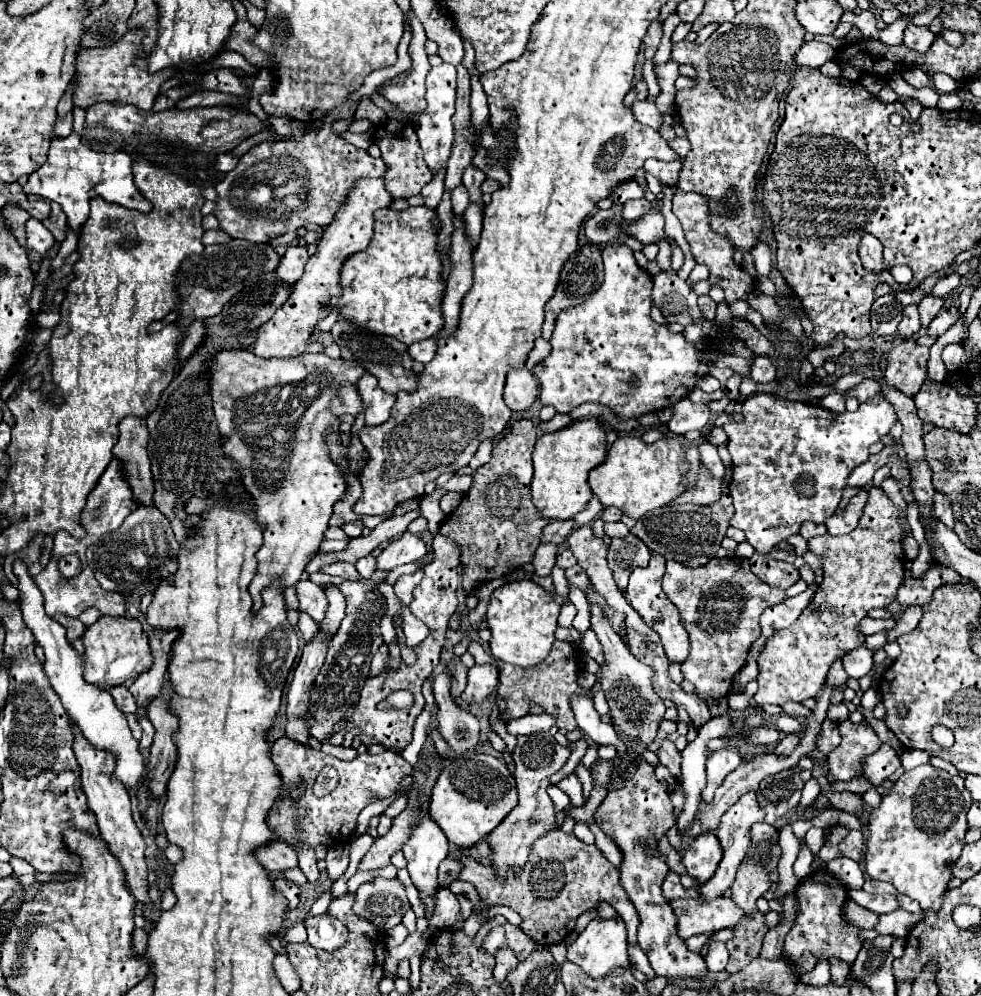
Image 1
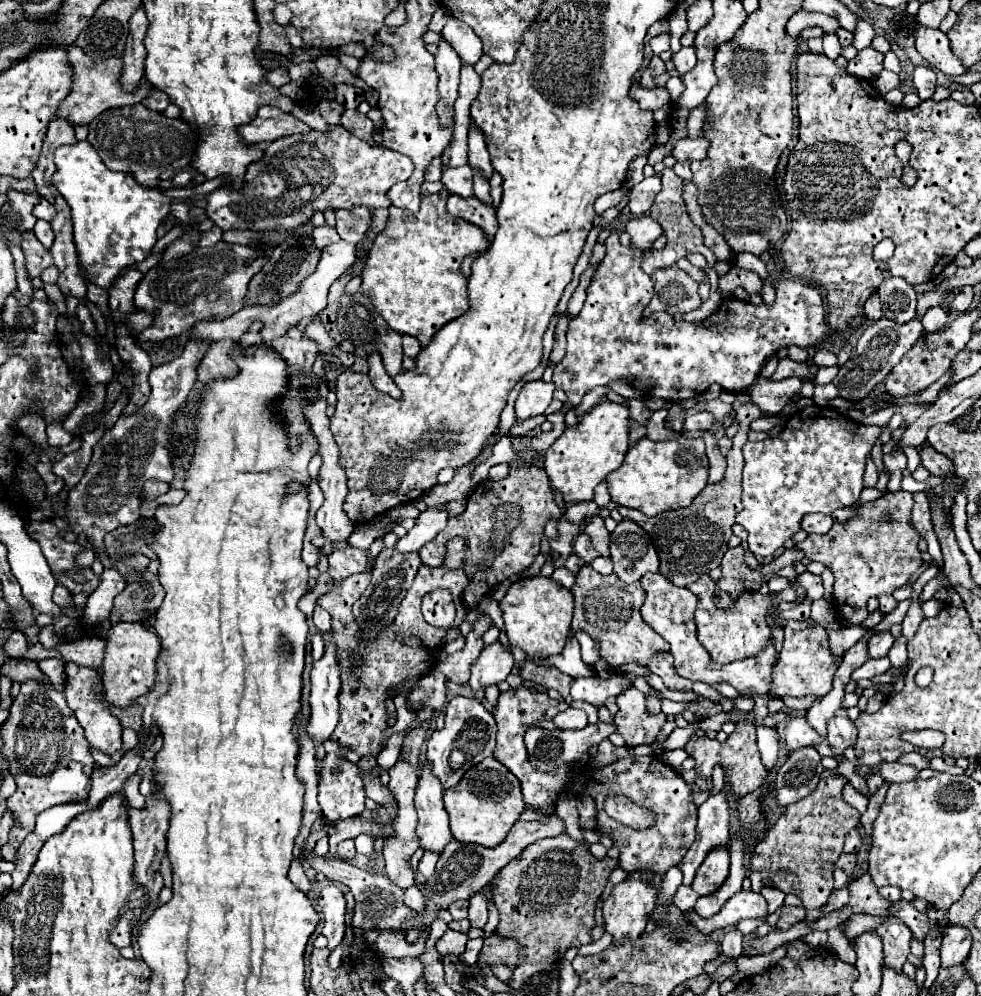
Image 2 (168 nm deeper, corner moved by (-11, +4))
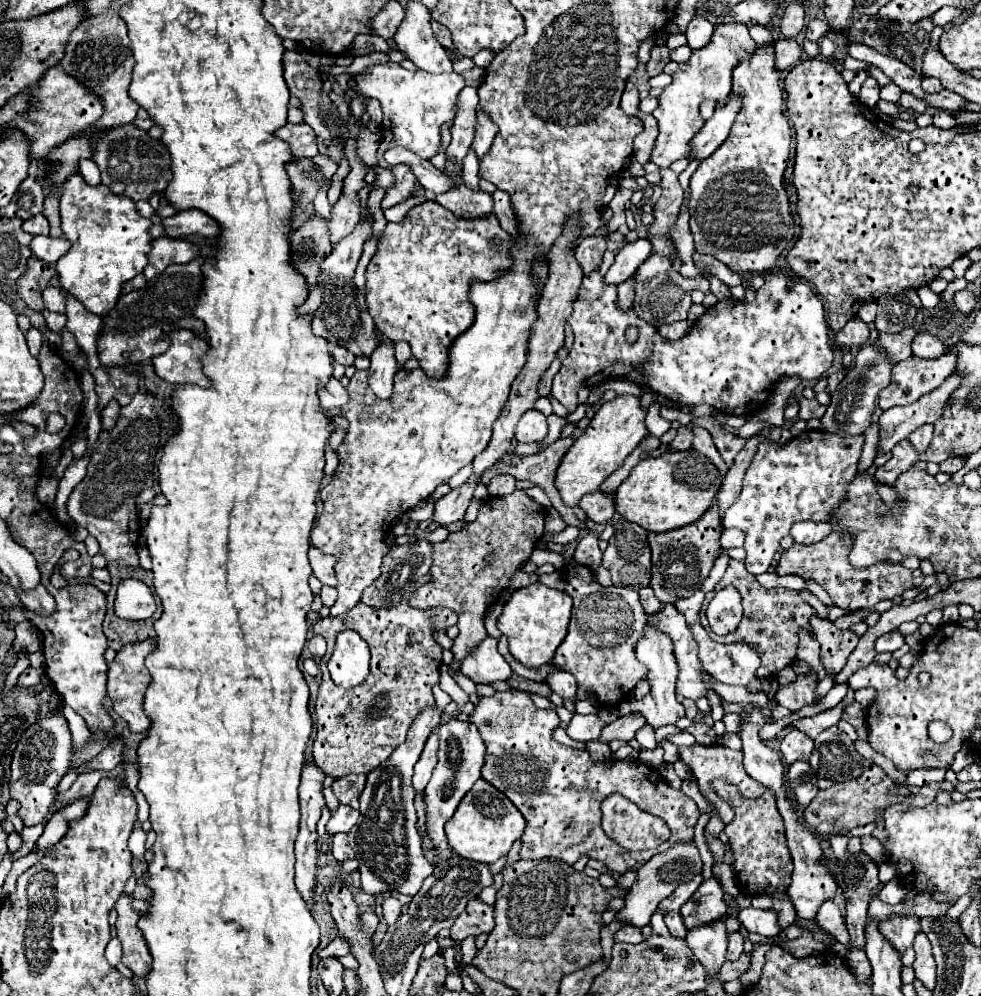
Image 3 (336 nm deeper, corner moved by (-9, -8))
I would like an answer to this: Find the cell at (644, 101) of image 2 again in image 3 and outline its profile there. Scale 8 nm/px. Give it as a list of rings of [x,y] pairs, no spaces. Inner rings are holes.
[[[628,81],[626,83],[626,89],[624,89],[624,95],[622,95],[622,111],[626,113],[626,115],[638,115],[640,113],[640,109],[638,109],[638,105],[640,105],[640,97],[638,97],[638,89]]]

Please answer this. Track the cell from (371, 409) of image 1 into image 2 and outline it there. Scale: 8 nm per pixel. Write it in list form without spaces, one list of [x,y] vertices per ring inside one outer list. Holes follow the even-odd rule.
[[[372,353],[372,355],[368,357],[368,367],[370,367],[368,375],[370,375],[370,379],[372,379],[372,385],[374,385],[378,391],[388,393],[390,397],[398,399],[398,397],[400,397],[400,389],[394,385],[394,379],[386,373],[386,369],[384,369],[384,365],[382,365],[380,353]]]

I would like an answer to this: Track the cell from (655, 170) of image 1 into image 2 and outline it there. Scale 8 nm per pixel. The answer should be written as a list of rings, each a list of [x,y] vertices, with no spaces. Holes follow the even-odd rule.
[[[698,135],[696,139],[682,139],[674,145],[672,149],[672,155],[678,159],[678,161],[694,161],[694,159],[704,159],[706,157],[706,151],[710,147],[710,141],[706,139],[706,135]]]

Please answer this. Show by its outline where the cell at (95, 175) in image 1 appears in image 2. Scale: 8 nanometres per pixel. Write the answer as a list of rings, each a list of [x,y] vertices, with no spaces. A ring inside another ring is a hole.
[[[88,141],[64,145],[54,153],[56,173],[52,183],[72,209],[74,243],[86,279],[102,289],[110,289],[116,275],[144,261],[156,245],[156,229],[170,213],[172,199],[158,187],[142,187],[132,175],[110,171]]]

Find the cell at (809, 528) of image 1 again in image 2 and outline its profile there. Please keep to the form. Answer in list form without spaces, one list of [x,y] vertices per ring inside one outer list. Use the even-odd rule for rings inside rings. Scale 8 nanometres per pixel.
[[[810,513],[810,515],[804,515],[802,521],[800,521],[800,527],[806,531],[806,533],[828,533],[830,527],[832,527],[834,519],[832,515],[822,515],[822,513]]]

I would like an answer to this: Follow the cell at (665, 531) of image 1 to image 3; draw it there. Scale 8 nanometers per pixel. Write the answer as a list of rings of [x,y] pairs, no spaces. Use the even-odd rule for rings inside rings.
[[[714,503],[698,521],[684,525],[680,529],[672,529],[666,533],[648,533],[648,543],[652,549],[652,581],[650,587],[654,589],[658,601],[662,603],[676,603],[678,599],[694,595],[696,589],[706,581],[716,557],[720,555],[720,513],[718,505]]]

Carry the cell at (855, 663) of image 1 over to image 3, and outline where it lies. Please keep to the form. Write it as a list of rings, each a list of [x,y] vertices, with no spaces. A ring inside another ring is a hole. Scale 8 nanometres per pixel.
[[[890,631],[876,641],[876,653],[892,653],[904,645],[904,637],[898,631]]]

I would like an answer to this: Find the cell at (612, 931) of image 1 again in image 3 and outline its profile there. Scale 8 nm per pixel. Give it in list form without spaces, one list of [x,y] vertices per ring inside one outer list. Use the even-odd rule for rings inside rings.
[[[674,845],[668,851],[654,855],[648,863],[644,863],[638,869],[636,881],[624,897],[624,907],[620,911],[616,911],[614,921],[642,929],[644,925],[650,923],[650,917],[652,917],[654,909],[658,907],[658,903],[662,899],[666,899],[668,895],[672,895],[676,885],[680,885],[682,881],[688,881],[688,877],[694,877],[694,873],[700,873],[700,869],[702,869],[702,861],[700,861],[700,853],[698,853],[696,845]]]

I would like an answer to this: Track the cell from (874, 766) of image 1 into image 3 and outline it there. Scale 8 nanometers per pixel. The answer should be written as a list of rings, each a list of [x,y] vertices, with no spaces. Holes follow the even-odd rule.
[[[916,769],[916,771],[910,771],[906,775],[906,785],[916,785],[916,787],[922,787],[922,785],[928,785],[928,783],[938,783],[938,781],[944,781],[944,769]]]

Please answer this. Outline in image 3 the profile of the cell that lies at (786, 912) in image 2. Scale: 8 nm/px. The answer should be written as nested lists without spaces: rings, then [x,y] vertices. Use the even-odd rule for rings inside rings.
[[[774,901],[774,911],[778,915],[780,929],[786,929],[796,921],[796,909],[790,901]]]

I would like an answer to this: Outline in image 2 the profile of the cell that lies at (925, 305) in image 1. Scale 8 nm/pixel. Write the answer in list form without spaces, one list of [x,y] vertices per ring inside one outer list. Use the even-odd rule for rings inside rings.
[[[934,307],[934,309],[928,309],[928,313],[922,317],[922,325],[924,325],[924,331],[926,333],[934,333],[934,331],[940,331],[946,327],[946,311],[942,307]]]

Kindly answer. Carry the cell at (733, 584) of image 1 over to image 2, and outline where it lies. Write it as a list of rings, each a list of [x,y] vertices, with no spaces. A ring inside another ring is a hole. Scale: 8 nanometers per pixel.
[[[708,575],[688,585],[688,589],[698,597],[698,605],[694,611],[694,621],[698,627],[698,641],[710,653],[714,663],[728,665],[746,657],[754,657],[754,653],[760,653],[760,649],[768,645],[770,627],[766,625],[766,609],[772,603],[770,597],[764,597],[762,593],[756,593],[756,591],[748,591],[736,601],[732,609],[722,611],[714,605],[716,581],[712,581]]]

